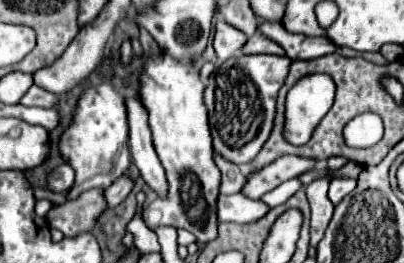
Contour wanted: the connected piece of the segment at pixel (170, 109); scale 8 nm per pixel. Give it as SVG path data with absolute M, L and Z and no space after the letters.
M161 54L161 56L147 60L147 64L143 66L139 98L149 112L153 144L165 168L167 182L169 182L167 196L151 202L143 210L143 220L151 230L157 230L159 226L185 228L191 234L195 234L197 242L207 244L219 236L217 234L217 224L219 224L217 198L219 198L219 186L221 186L221 172L217 170L213 162L213 146L211 146L211 134L209 134L209 124L207 124L207 110L203 104L203 90L205 90L205 84L199 80L199 68L193 62L179 62L179 60L169 58L167 54Z

